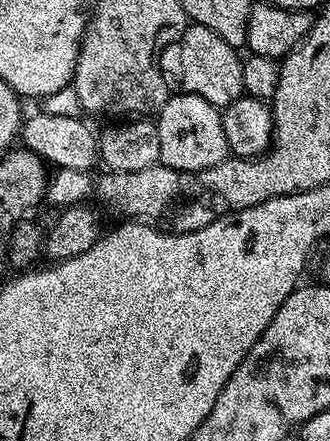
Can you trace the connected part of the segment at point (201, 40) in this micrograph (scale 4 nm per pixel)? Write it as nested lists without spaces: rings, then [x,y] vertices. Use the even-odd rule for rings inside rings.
[[[189,24],[179,31],[180,39],[163,47],[158,58],[160,73],[169,87],[181,94],[202,96],[218,108],[228,106],[244,94],[242,84],[242,58],[237,47],[226,44],[222,36],[210,32],[210,28]]]

